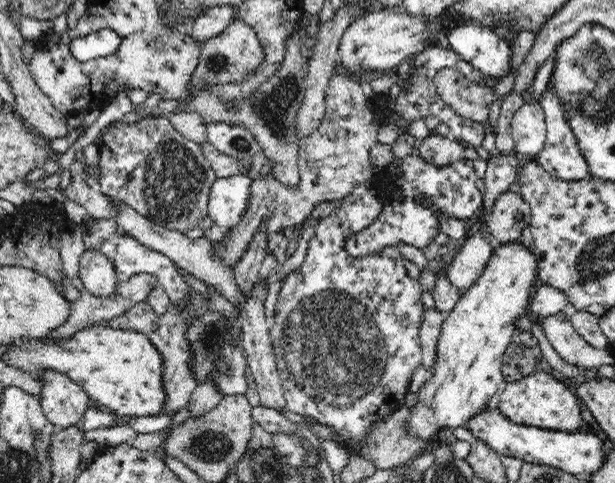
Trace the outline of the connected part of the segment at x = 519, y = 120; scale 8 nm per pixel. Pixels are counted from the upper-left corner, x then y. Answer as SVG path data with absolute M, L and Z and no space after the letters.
M538 102L521 105L511 122L511 135L515 141L514 150L527 155L529 159L534 159L543 150L546 143L547 125L544 110Z

